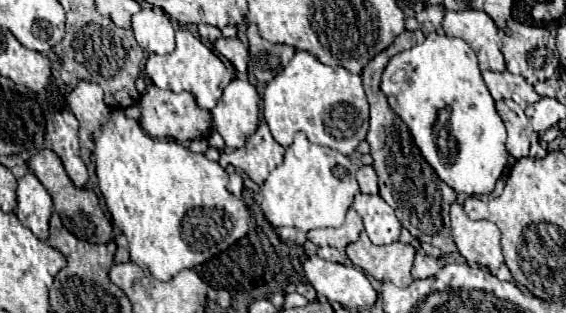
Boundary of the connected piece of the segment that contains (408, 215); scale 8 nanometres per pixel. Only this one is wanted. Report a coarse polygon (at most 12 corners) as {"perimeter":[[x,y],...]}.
{"perimeter":[[404,31],[362,71],[380,197],[418,241],[454,253],[456,191],[424,161],[380,89]]}

